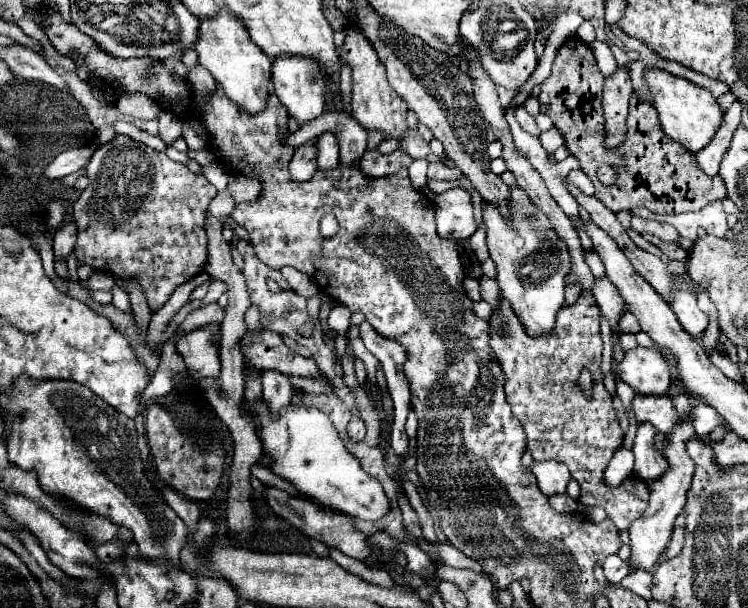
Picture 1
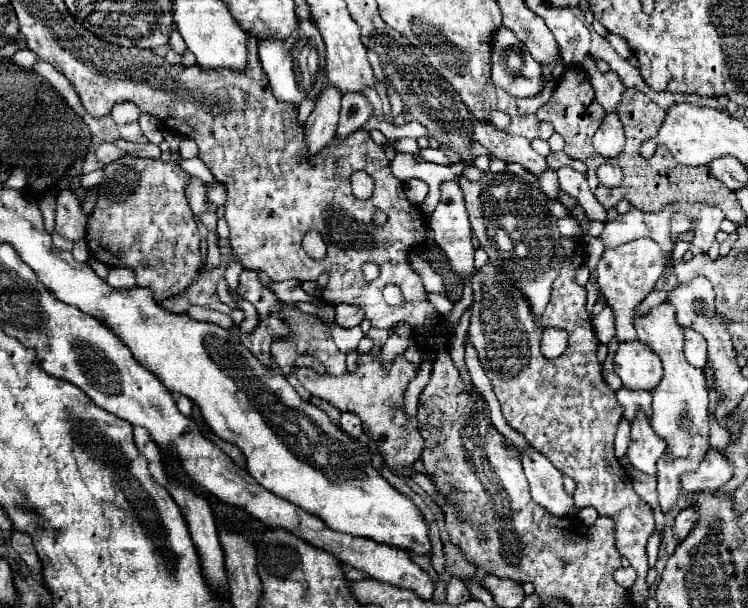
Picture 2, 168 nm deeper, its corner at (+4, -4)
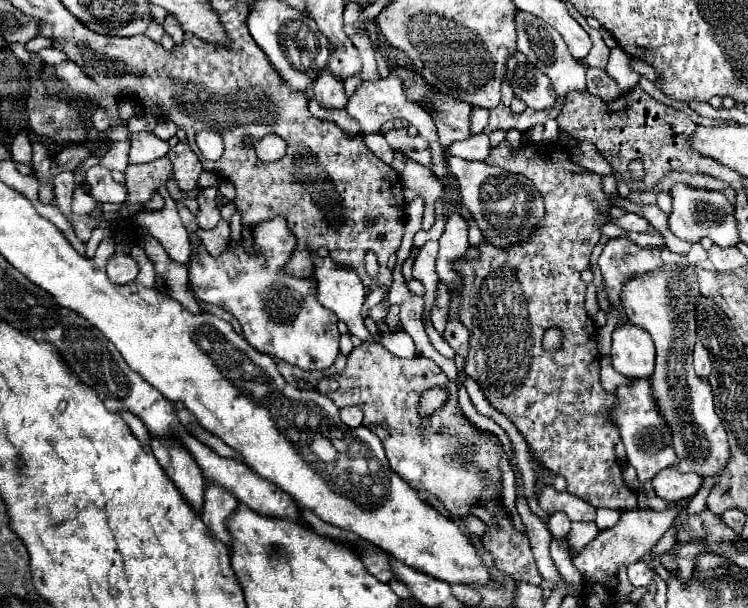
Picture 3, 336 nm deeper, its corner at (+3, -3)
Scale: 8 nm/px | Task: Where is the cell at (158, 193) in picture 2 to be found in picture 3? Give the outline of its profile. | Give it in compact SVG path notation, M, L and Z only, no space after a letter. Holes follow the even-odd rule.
M167 156L153 160L149 164L129 164L125 170L125 188L129 192L125 206L135 206L145 210L143 204L151 200L153 192L165 186L171 172L173 170Z

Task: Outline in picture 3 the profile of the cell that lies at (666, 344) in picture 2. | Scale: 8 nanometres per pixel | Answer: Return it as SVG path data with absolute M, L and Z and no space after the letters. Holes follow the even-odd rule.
M665 264L655 272L635 276L623 284L619 298L623 310L627 312L627 320L647 330L655 342L657 364L651 384L657 404L673 430L673 444L677 456L681 458L681 472L695 472L703 478L715 476L727 466L731 454L727 432L721 424L721 418L715 414L711 388L705 380L699 380L693 370L693 346L697 342L695 310L701 298L693 266Z

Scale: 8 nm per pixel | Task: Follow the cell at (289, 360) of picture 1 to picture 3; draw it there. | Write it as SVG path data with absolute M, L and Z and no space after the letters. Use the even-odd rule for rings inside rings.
M361 344L353 348L347 358L343 374L323 378L317 386L319 392L329 396L339 408L359 406L365 414L363 426L379 436L387 452L391 468L419 492L437 496L449 510L451 518L463 520L471 514L471 506L481 504L485 486L493 486L493 498L501 498L501 446L499 438L483 438L457 406L457 384L449 380L443 370L429 358L397 358L381 344ZM445 386L449 390L447 404L429 418L417 414L419 396L433 388ZM461 448L469 448L469 454L461 458Z

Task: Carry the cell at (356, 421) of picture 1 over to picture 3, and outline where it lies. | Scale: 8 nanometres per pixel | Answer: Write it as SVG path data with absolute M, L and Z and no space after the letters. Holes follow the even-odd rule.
M357 406L343 408L343 410L341 410L341 420L343 420L347 426L351 426L351 428L361 426L361 424L363 424L363 412L361 412Z

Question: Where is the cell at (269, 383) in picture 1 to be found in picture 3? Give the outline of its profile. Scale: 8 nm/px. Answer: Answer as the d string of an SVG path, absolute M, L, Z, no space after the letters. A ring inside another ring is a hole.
M275 216L271 220L259 222L253 228L251 238L253 238L253 252L247 252L243 248L243 242L239 242L235 248L227 248L219 258L213 258L203 246L197 248L187 266L189 284L195 298L209 302L213 306L223 306L229 314L233 314L241 322L243 336L255 350L285 360L304 370L327 370L339 354L337 316L319 304L315 276L297 278L285 272L285 266L291 260L291 254L297 246L297 238L289 230L287 220L283 216Z

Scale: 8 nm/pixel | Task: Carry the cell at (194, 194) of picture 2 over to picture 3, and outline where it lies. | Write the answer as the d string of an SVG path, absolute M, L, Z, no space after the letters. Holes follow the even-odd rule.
M183 140L177 146L173 146L167 154L167 158L173 164L173 174L177 178L177 184L181 190L195 190L197 188L197 176L203 172L199 158L193 154L189 144Z

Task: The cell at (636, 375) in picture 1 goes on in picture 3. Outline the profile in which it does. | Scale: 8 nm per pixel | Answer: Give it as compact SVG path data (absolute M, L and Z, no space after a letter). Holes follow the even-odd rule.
M629 322L615 328L611 336L613 368L627 378L649 378L655 368L655 346L651 336Z

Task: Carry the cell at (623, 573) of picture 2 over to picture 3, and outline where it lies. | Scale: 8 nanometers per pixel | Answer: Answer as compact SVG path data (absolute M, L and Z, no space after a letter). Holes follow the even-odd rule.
M639 560L635 564L631 564L627 568L627 574L629 574L629 582L635 586L635 588L641 588L641 586L649 586L653 582L653 574L655 574L655 560L653 560L653 566L651 562L647 560Z

